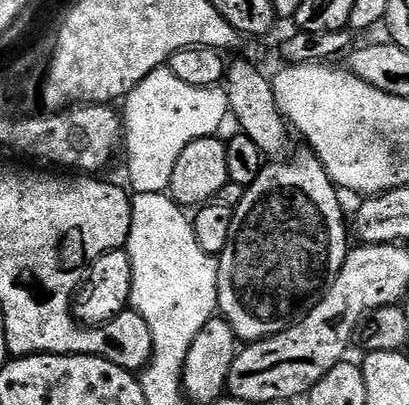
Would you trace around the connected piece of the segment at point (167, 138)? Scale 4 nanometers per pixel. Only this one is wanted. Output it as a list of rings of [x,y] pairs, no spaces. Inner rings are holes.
[[[167,66],[146,74],[122,101],[122,148],[128,151],[127,187],[135,194],[167,193],[178,154],[190,142],[198,142],[198,138],[216,136],[229,116],[228,93],[223,87],[189,86]]]

